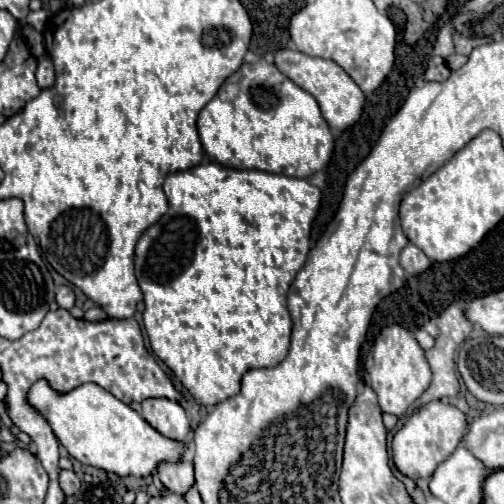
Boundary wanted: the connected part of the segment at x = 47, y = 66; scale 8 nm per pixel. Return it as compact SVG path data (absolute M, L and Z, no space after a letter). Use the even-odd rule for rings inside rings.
M48 56L38 58L38 70L36 70L36 80L40 88L48 88L54 82L54 66Z

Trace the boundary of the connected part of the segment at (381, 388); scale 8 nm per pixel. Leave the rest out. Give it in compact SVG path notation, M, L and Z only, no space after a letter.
M392 324L382 328L380 336L374 342L372 356L374 356L374 364L370 370L370 384L378 394L378 404L382 412L404 416L408 406L428 388L432 380L432 372L426 362L424 350L420 348L412 332L408 332L400 324Z

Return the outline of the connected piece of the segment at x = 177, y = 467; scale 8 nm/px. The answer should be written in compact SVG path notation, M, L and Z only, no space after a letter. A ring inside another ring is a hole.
M186 458L178 462L160 462L156 466L156 474L170 492L180 496L194 484L194 470Z

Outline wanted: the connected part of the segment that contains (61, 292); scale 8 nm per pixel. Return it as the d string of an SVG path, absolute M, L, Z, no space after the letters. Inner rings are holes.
M60 286L56 292L56 302L58 306L70 310L74 306L74 290L70 286Z

